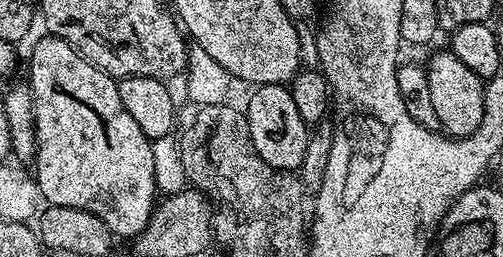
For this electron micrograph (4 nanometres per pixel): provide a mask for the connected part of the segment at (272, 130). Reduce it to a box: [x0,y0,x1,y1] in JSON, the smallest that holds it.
[243,84,311,172]

